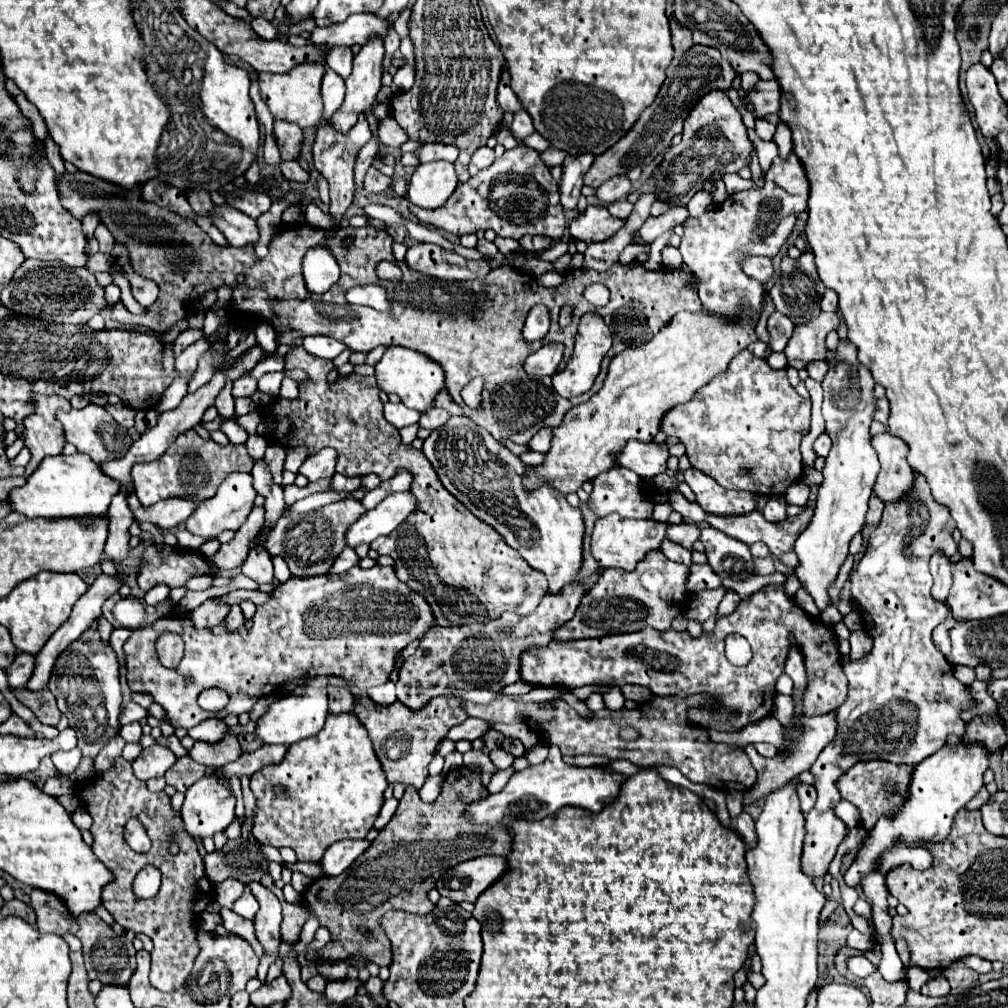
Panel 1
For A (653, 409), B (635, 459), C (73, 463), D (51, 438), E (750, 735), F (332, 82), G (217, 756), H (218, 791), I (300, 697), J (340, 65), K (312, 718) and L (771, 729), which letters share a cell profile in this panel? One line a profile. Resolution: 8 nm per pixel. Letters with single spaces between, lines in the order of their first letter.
A
B
C
D
E L
F
G
H
I K
J

